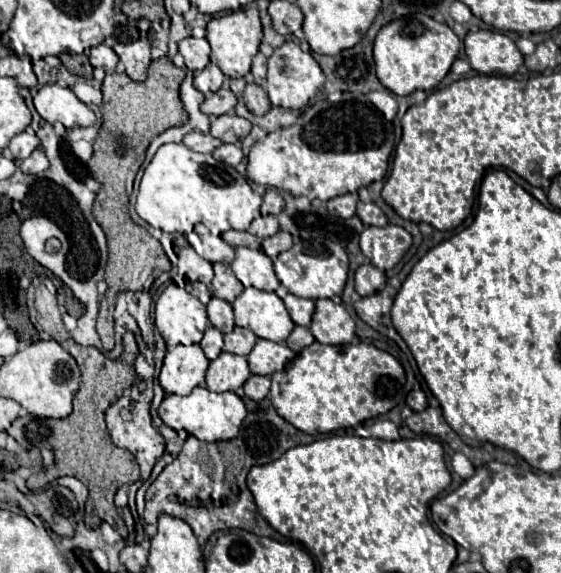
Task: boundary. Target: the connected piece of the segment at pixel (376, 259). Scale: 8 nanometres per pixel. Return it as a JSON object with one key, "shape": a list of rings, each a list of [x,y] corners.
{"shape":[[[396,224],[384,227],[367,226],[359,235],[361,252],[376,268],[390,270],[412,246],[412,236],[408,230]]]}

